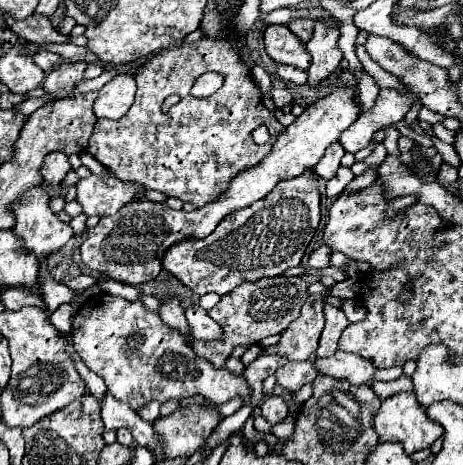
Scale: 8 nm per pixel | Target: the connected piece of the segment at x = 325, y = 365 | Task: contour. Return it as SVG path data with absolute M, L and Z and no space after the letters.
M340 350L330 358L316 358L316 368L320 374L344 378L350 384L366 384L366 386L372 386L372 378L378 370L368 360L362 360L360 356Z

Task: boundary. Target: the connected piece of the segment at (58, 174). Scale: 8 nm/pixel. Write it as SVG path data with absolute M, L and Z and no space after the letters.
M50 152L44 158L44 164L40 168L40 176L48 186L58 186L70 170L72 168L68 164L68 158L62 152Z

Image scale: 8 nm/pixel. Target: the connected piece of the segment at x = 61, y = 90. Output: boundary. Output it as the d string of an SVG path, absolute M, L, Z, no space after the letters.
M76 62L76 64L62 64L58 66L56 70L52 70L42 88L44 88L44 94L52 96L52 98L64 98L64 96L70 96L78 82L84 80L84 70L86 70L86 64L84 62Z

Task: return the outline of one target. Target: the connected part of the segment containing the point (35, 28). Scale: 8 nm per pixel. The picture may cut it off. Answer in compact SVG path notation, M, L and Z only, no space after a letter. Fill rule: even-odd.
M32 14L26 20L14 20L12 16L6 16L6 24L22 38L34 44L64 44L70 42L70 36L64 36L58 32L58 28L52 24L48 16Z

